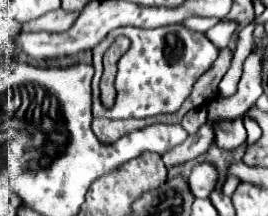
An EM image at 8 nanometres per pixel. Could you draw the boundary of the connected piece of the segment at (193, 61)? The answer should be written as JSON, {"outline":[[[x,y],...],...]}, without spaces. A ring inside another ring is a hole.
{"outline":[[[166,25],[166,27],[156,27],[156,29],[140,29],[140,27],[118,27],[110,31],[104,41],[100,41],[94,47],[94,79],[92,79],[92,93],[94,93],[94,105],[92,113],[94,117],[110,117],[110,119],[128,119],[128,117],[152,117],[160,113],[176,113],[186,97],[192,91],[194,81],[216,61],[218,57],[218,47],[200,31],[186,29],[184,25]],[[124,35],[130,39],[130,49],[120,57],[118,61],[118,73],[116,73],[116,103],[112,107],[104,107],[100,97],[98,97],[98,79],[102,75],[102,55],[110,47],[110,43],[118,37]]]}

